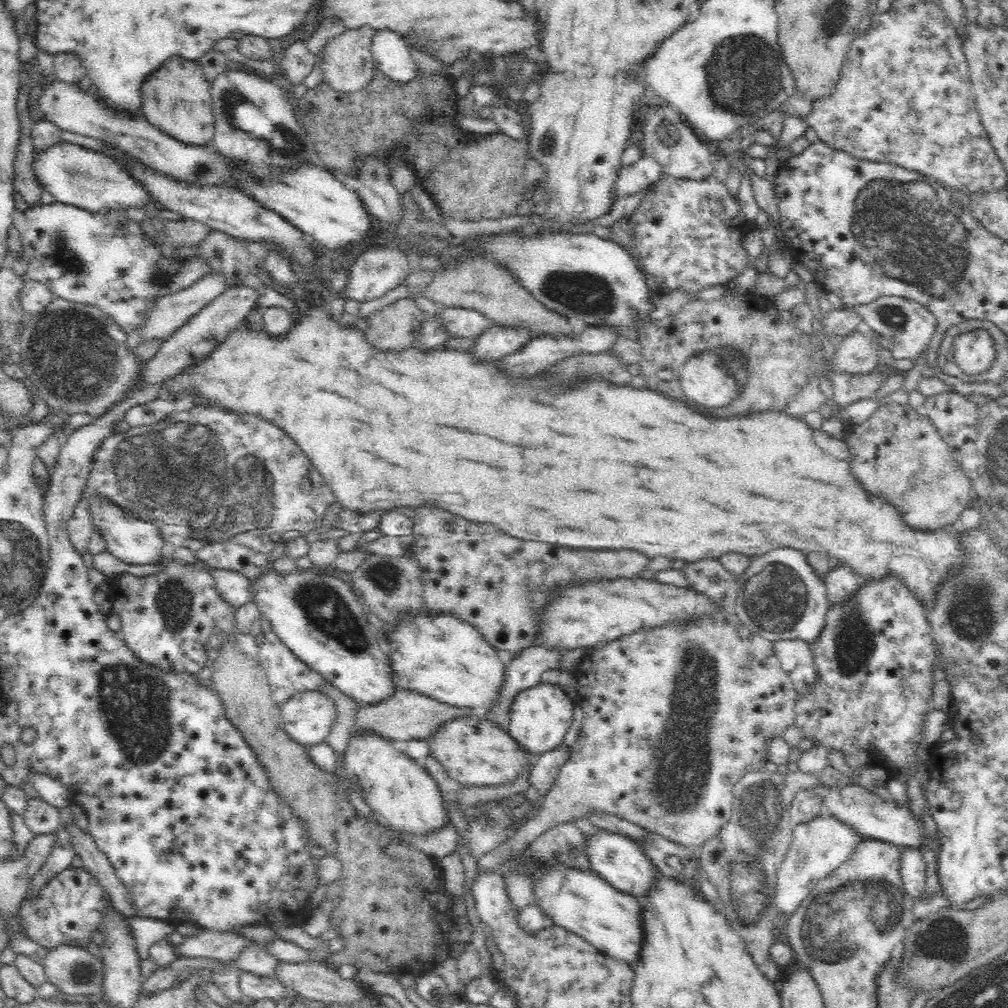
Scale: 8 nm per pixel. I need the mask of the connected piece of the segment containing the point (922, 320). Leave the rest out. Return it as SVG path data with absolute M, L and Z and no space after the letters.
M882 296L870 304L855 308L864 315L865 327L877 330L883 337L893 339L895 344L892 354L896 359L913 359L920 350L926 350L936 328L932 311L913 299L900 296Z

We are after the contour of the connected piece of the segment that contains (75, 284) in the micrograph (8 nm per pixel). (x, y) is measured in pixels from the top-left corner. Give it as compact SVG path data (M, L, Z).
M36 202L33 205L28 205L24 210L14 209L10 213L11 224L14 228L18 229L19 232L19 242L23 250L23 254L28 257L28 268L25 278L32 278L34 280L39 280L46 283L51 291L58 297L70 299L76 302L90 303L100 307L102 310L108 312L110 317L114 318L117 324L122 324L129 331L142 326L150 312L156 308L158 299L166 293L166 284L172 281L172 278L176 276L177 272L170 273L160 271L160 257L162 257L161 246L161 236L154 236L146 233L144 227L142 227L141 222L136 222L132 220L130 216L126 213L126 206L120 206L116 209L104 209L103 211L90 211L85 208L80 208L75 204L66 204L61 202L52 202L49 204L44 204L41 202Z

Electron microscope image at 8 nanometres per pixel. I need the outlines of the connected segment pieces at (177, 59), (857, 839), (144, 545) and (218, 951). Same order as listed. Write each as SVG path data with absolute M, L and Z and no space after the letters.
M182 55L169 56L139 82L139 112L151 125L177 140L196 146L211 146L214 119L209 88L210 83L204 77L199 63Z
M816 816L810 822L794 825L793 844L778 870L779 882L776 889L776 909L774 911L788 911L792 914L802 900L817 888L817 884L822 879L832 874L841 866L840 864L850 860L850 856L866 839L867 837L858 827L846 824L834 816L828 816L828 818Z
M86 488L82 492L81 499L86 505L93 530L102 535L108 552L129 564L142 565L155 562L164 543L159 537L159 530L156 526L139 519L133 512L112 502L100 491L88 491Z
M201 928L194 934L184 935L180 944L172 945L172 951L175 957L232 960L248 943L249 941L242 935L236 936L230 932Z

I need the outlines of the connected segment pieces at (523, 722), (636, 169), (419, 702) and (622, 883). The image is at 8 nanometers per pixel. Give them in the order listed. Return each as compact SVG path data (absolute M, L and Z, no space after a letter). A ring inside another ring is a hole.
M538 684L523 690L512 703L507 735L515 741L521 752L537 758L545 752L559 748L572 722L571 699L557 684Z
M648 155L641 157L638 162L621 167L615 174L613 185L611 186L605 214L610 214L616 202L624 196L632 196L636 192L655 185L658 180L662 180L665 174L662 166L654 158Z
M398 686L386 698L370 704L368 708L359 709L356 714L356 725L374 729L395 742L405 742L414 738L427 738L444 723L457 718L470 717L472 712L474 712L472 706L448 704L431 696Z
M594 830L590 836L585 836L582 844L582 854L591 867L590 870L597 873L606 883L613 888L639 897L659 872L656 866L644 856L644 853L634 845L630 837L609 832L608 830Z

